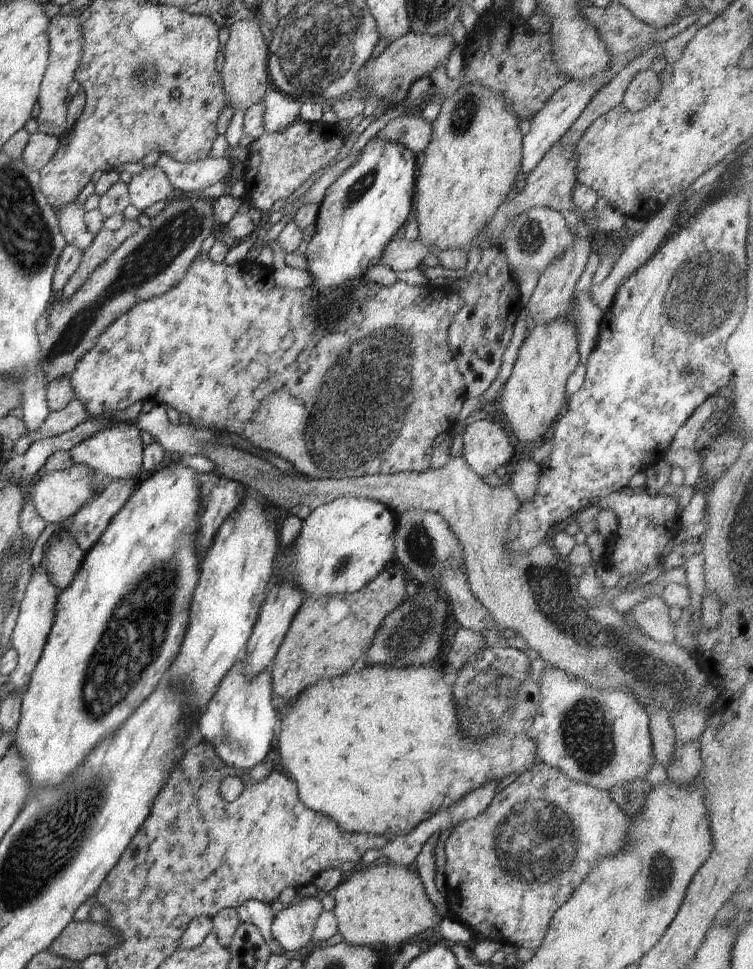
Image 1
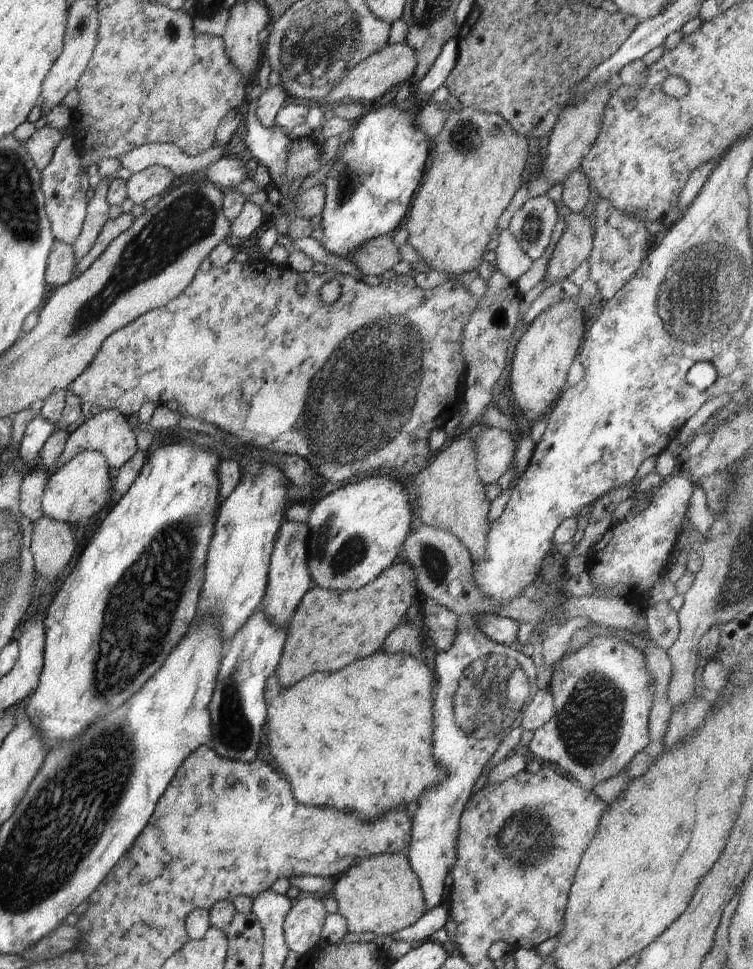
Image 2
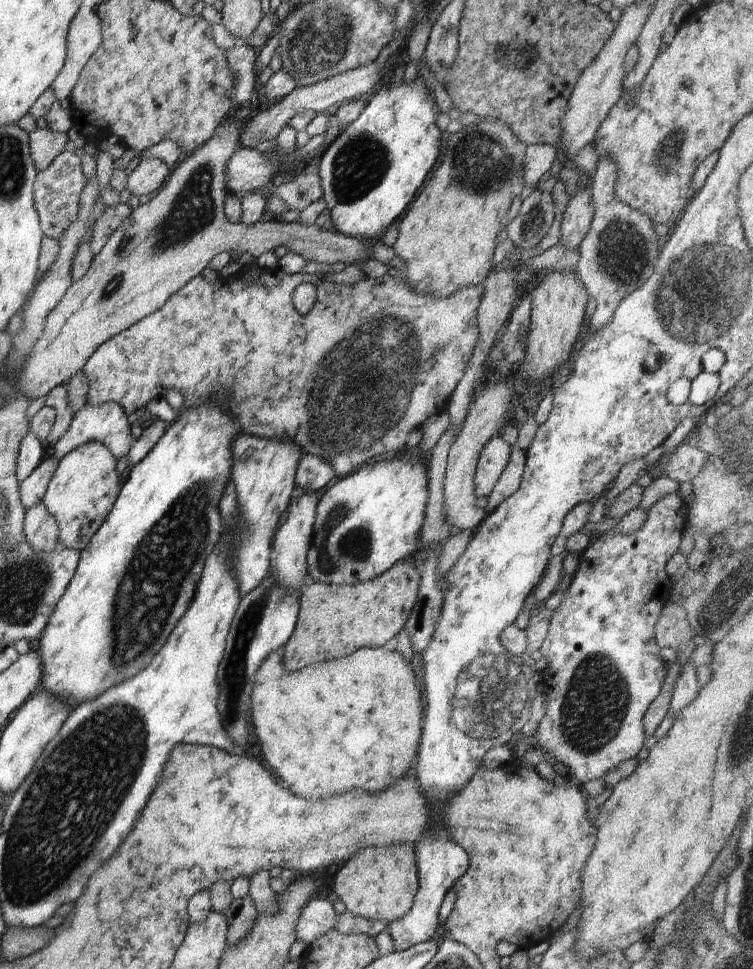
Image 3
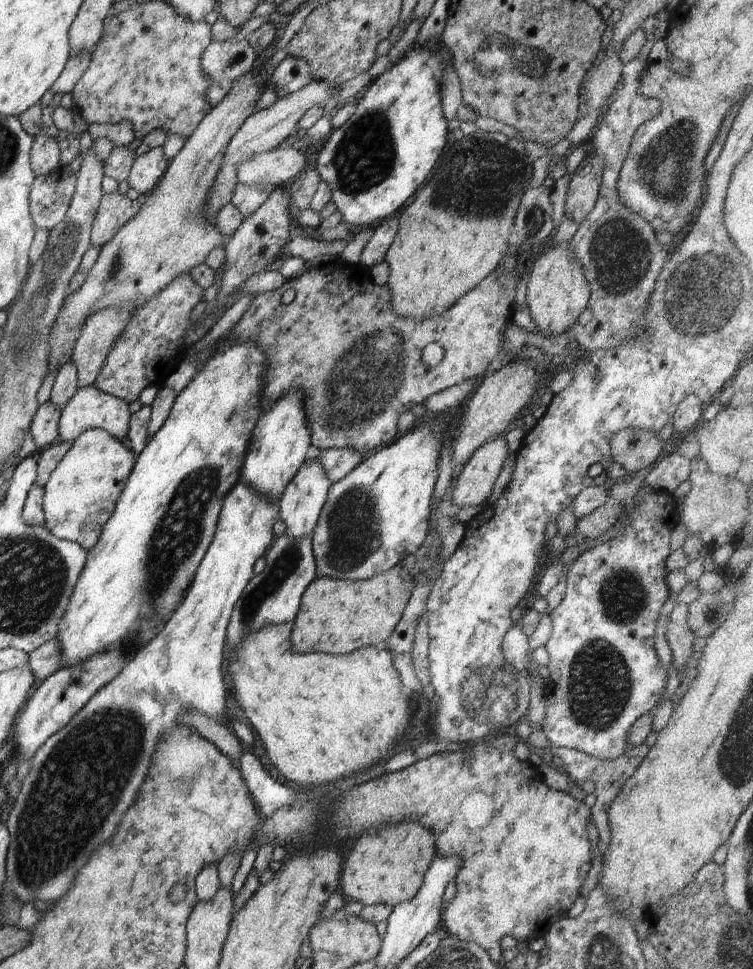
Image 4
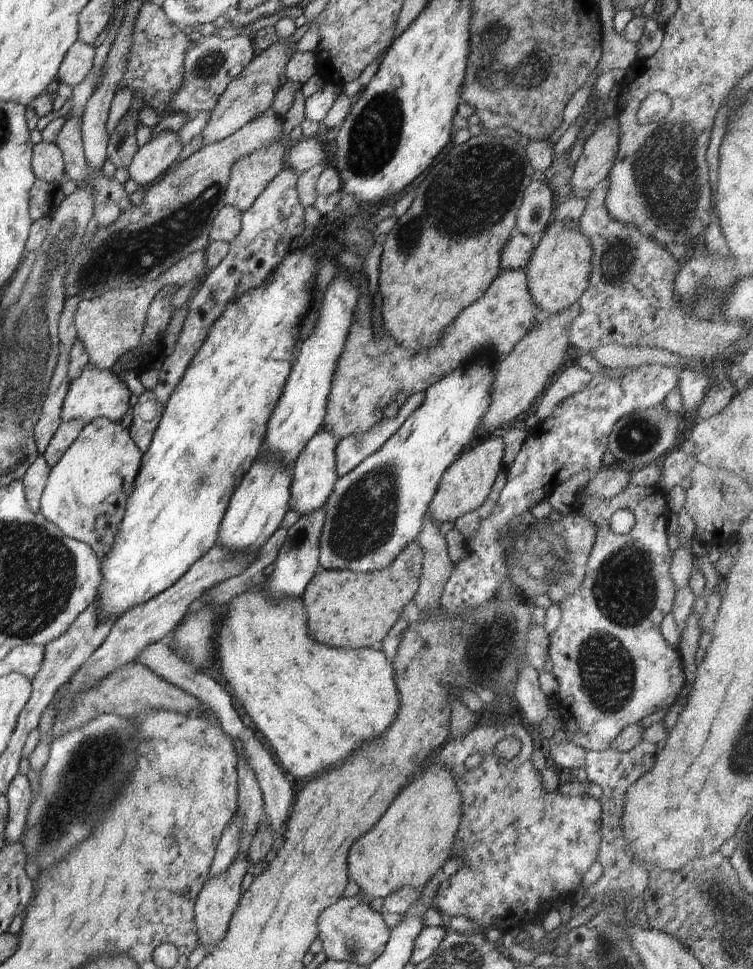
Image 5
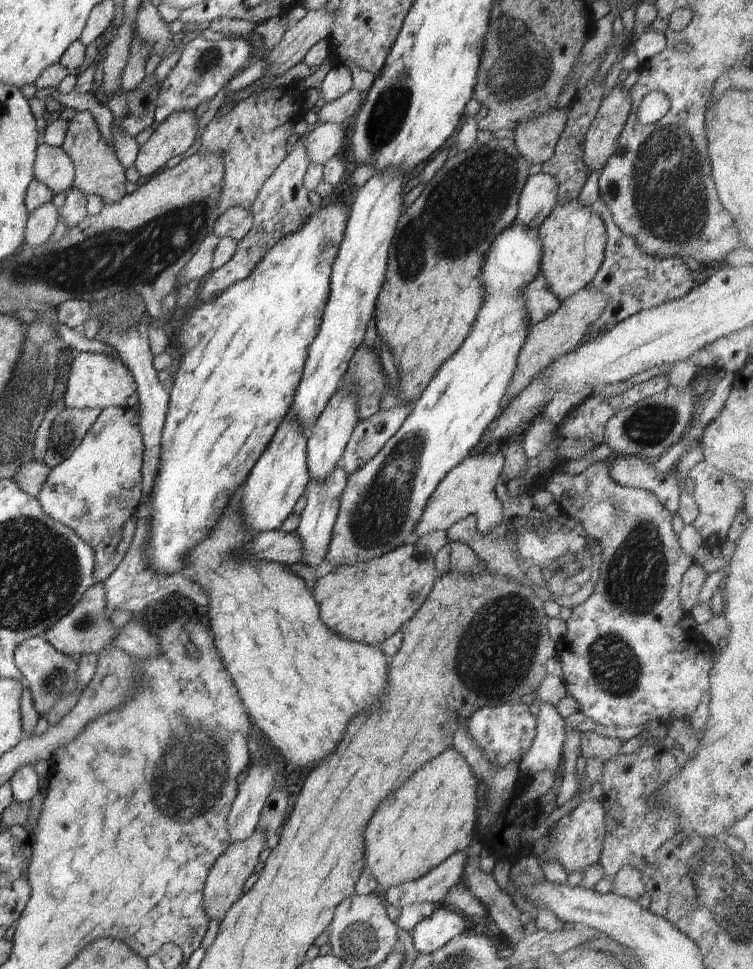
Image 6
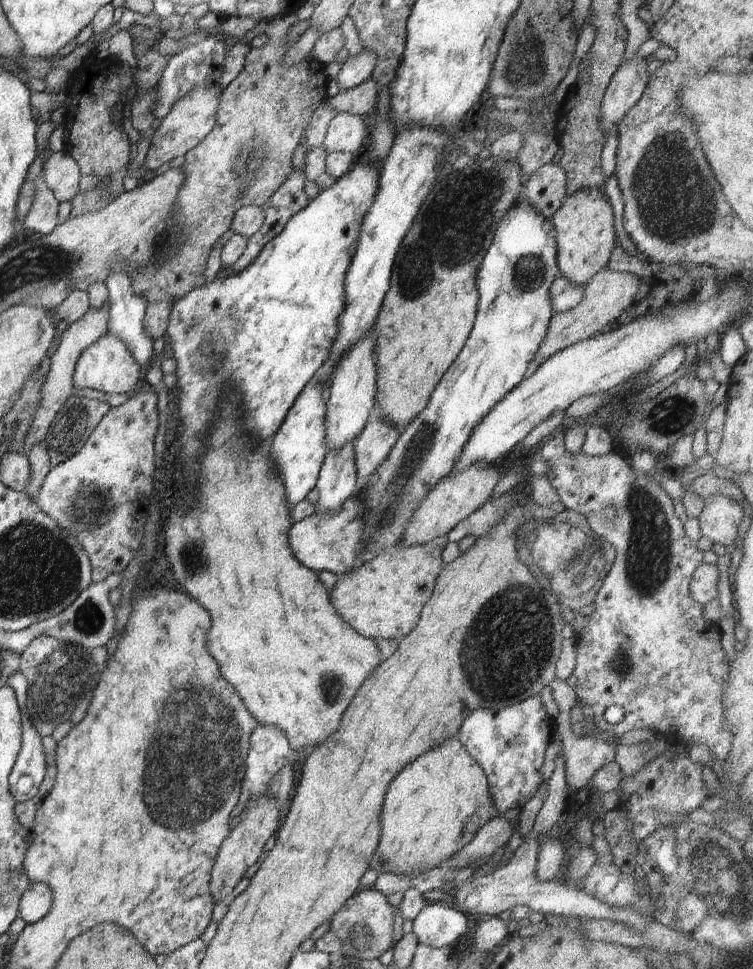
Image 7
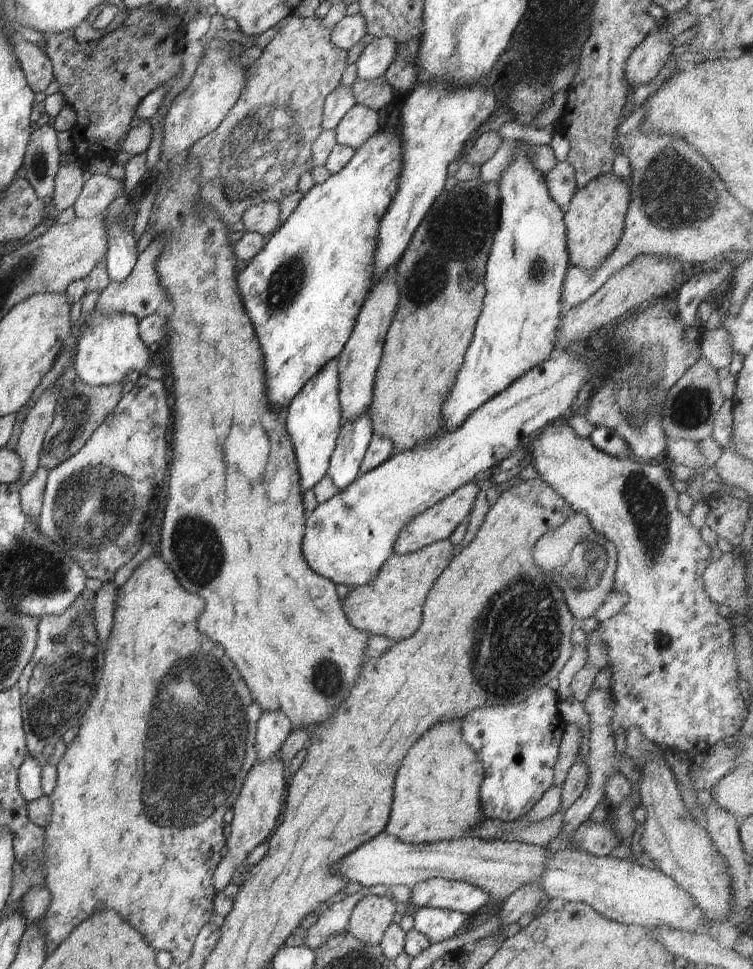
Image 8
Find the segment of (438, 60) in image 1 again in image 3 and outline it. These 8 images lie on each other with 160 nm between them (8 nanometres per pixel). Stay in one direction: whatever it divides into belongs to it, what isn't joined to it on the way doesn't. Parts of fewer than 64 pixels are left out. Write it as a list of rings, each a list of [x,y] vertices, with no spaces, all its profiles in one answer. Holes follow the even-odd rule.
[[[377,64],[352,69],[342,74],[331,76],[330,78],[321,80],[313,85],[296,87],[292,92],[289,92],[282,100],[276,101],[274,105],[267,110],[255,111],[247,121],[250,124],[242,130],[239,135],[238,148],[255,149],[260,142],[264,140],[276,140],[280,131],[289,124],[289,120],[296,114],[302,111],[311,110],[312,112],[321,113],[324,110],[330,110],[334,104],[341,104],[352,99],[360,98],[364,94],[368,94],[374,84],[380,80],[383,75],[381,70],[383,67],[378,67]]]

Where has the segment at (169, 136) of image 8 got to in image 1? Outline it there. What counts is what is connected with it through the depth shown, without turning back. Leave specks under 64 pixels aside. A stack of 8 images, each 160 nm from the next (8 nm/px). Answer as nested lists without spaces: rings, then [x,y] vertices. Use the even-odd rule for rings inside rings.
[[[158,166],[145,168],[142,172],[134,173],[127,185],[129,201],[137,208],[138,212],[144,212],[155,202],[168,201],[174,190],[168,176]]]

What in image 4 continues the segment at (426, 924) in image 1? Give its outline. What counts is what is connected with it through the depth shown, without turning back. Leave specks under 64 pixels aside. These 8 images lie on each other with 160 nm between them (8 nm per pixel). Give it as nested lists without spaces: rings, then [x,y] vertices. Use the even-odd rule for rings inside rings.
[[[412,819],[380,830],[370,828],[356,840],[344,860],[344,870],[340,878],[342,890],[339,892],[346,894],[347,900],[357,900],[365,906],[382,903],[394,908],[398,903],[416,896],[436,852],[435,834]],[[370,832],[374,834],[370,836]]]

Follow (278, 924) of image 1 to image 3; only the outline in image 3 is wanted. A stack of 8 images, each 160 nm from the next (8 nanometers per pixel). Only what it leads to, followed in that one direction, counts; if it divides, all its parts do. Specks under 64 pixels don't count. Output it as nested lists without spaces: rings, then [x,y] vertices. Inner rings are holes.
[[[311,898],[300,913],[296,927],[296,936],[307,944],[312,944],[330,929],[335,928],[337,914],[330,900]]]

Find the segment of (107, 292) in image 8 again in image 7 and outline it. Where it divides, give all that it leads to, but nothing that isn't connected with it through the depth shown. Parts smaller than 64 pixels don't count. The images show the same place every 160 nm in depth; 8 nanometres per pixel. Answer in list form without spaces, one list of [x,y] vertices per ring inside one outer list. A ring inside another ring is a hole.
[[[296,14],[276,16],[260,26],[264,26],[264,34],[268,36],[268,43],[260,49],[251,48],[246,56],[246,65],[240,75],[230,82],[220,96],[220,104],[216,110],[216,124],[210,134],[204,138],[184,158],[182,169],[186,178],[184,188],[178,192],[174,220],[178,226],[184,228],[184,242],[180,244],[177,256],[166,260],[160,268],[148,266],[145,270],[138,270],[131,278],[132,292],[136,296],[144,296],[148,303],[172,302],[182,300],[193,289],[202,287],[206,280],[204,272],[207,260],[214,244],[223,233],[231,228],[234,214],[246,206],[262,207],[292,172],[292,154],[300,144],[314,112],[328,99],[326,65],[318,62],[314,56],[308,54],[296,66],[284,66],[282,58],[292,50],[294,42],[288,42],[290,26],[299,22]],[[105,302],[102,308],[88,308],[85,314],[78,317],[78,320],[73,320],[70,327],[62,334],[58,346],[52,352],[50,371],[46,375],[44,386],[42,386],[42,400],[40,400],[40,406],[36,408],[34,412],[34,422],[28,430],[28,434],[24,440],[24,450],[26,454],[32,449],[34,444],[40,444],[42,440],[45,440],[48,428],[52,424],[52,420],[56,418],[56,414],[62,409],[62,406],[66,404],[66,400],[72,396],[72,392],[75,390],[73,386],[73,377],[75,374],[75,367],[82,355],[82,352],[96,344],[104,334],[108,333],[108,302]]]

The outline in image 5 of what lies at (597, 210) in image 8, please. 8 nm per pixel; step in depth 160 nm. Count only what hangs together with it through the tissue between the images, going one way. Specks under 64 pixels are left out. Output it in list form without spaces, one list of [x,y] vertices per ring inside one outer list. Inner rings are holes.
[[[566,219],[550,222],[525,268],[528,288],[541,310],[551,315],[579,300],[589,285],[592,255],[591,240],[579,229],[578,222]]]

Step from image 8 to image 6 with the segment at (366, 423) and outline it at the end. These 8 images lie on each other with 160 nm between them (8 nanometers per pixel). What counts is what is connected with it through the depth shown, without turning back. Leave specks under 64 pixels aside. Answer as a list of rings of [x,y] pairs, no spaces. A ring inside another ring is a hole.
[[[341,464],[334,467],[334,470],[324,479],[312,479],[306,488],[307,504],[304,510],[300,513],[300,524],[296,529],[297,535],[300,536],[303,544],[303,560],[304,563],[310,563],[315,569],[320,566],[324,560],[333,526],[338,516],[340,499],[342,492],[347,487],[347,472]]]

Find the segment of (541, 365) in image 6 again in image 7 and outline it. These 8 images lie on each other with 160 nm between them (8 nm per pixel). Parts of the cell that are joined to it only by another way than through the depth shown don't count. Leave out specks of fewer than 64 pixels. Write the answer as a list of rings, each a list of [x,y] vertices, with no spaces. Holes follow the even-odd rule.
[[[608,268],[600,270],[584,286],[584,298],[578,306],[562,313],[554,313],[548,324],[548,332],[544,336],[544,342],[540,344],[534,360],[528,364],[524,378],[532,376],[550,356],[573,346],[578,342],[587,340],[598,333],[603,333],[616,325],[616,320],[622,316],[622,312],[634,302],[634,296],[640,291],[640,280],[630,272],[610,272]]]

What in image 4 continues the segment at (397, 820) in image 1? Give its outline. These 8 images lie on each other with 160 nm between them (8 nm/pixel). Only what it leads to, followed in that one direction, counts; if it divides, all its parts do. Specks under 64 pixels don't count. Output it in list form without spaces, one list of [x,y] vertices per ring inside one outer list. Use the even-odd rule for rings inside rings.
[[[292,621],[280,624],[269,624],[261,626],[255,631],[249,632],[244,638],[235,646],[235,651],[231,652],[230,662],[227,671],[230,674],[234,682],[235,696],[239,705],[244,709],[245,715],[250,720],[252,726],[258,732],[266,752],[272,764],[280,770],[276,772],[282,774],[290,780],[290,782],[298,782],[298,784],[314,784],[314,782],[334,782],[342,776],[348,776],[360,768],[364,768],[366,764],[370,762],[376,762],[380,758],[384,758],[388,754],[388,750],[398,742],[402,740],[402,734],[404,734],[404,728],[408,726],[410,722],[410,708],[408,707],[408,698],[406,695],[402,695],[402,682],[398,672],[394,672],[393,659],[394,656],[388,649],[386,652],[380,652],[380,650],[374,650],[372,646],[368,648],[360,648],[356,652],[350,652],[346,656],[332,656],[332,654],[296,654],[292,652],[290,644],[288,648],[284,648],[284,640],[289,640],[292,632]]]

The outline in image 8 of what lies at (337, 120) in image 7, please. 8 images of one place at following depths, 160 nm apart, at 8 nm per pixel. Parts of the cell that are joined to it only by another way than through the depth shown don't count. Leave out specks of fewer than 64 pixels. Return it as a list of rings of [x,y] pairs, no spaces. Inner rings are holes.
[[[362,104],[351,107],[335,129],[337,143],[356,150],[378,130],[377,111]]]

